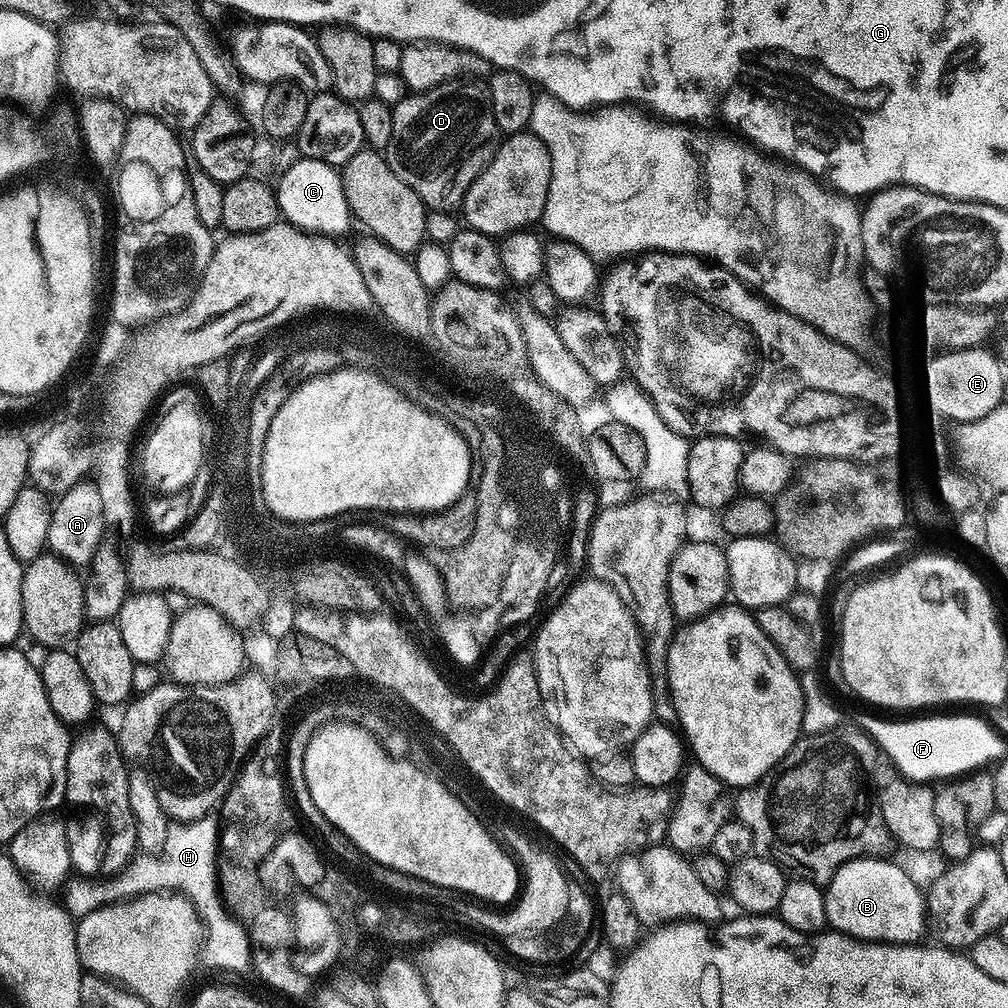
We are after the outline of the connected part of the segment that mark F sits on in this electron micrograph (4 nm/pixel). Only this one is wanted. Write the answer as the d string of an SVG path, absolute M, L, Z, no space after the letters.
M860 714L854 724L871 737L879 751L881 748L889 763L895 765L909 780L920 783L957 778L985 767L989 761L990 764L998 762L1007 755L1007 739L985 717L982 719L972 714L928 715L932 714L892 721Z

